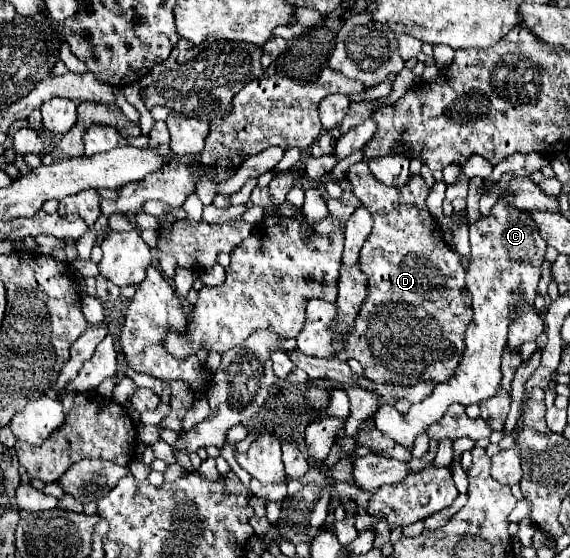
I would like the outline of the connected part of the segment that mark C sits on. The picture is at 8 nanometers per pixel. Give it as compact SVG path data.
M506 195L496 201L488 217L480 217L476 223L470 223L468 229L472 257L466 271L466 287L472 293L474 319L472 325L468 325L466 329L466 349L462 353L460 365L456 367L450 381L438 383L434 387L434 393L428 399L414 403L406 415L398 413L392 405L384 405L374 413L376 427L384 435L410 449L416 435L422 433L428 425L442 419L442 415L452 403L482 403L498 391L502 379L500 359L508 341L508 329L518 317L518 305L532 305L536 299L548 243L534 225L534 221L530 221L528 213L516 209L512 197Z

